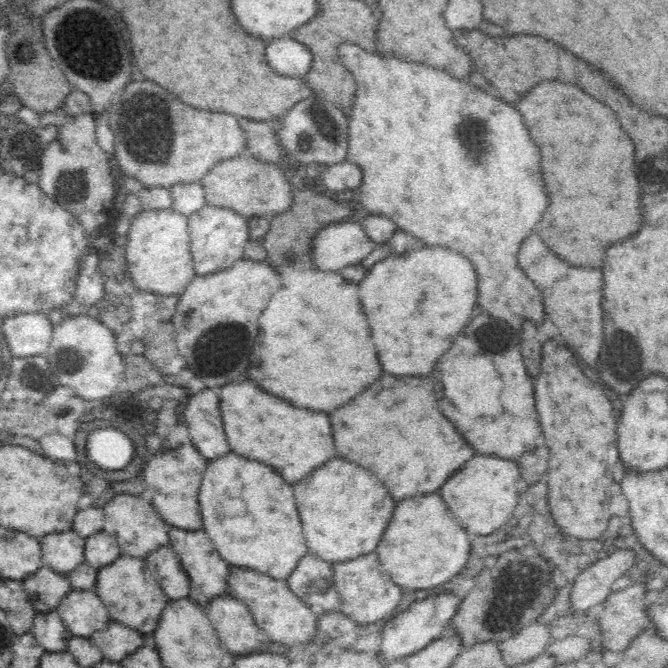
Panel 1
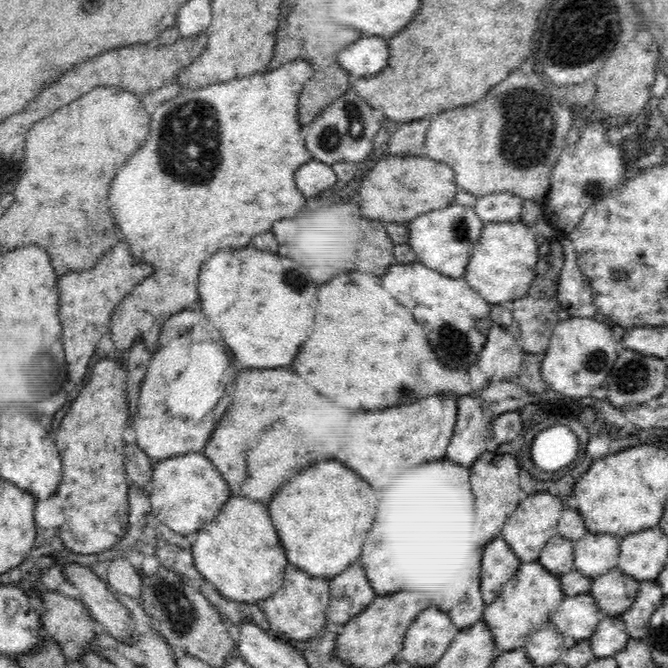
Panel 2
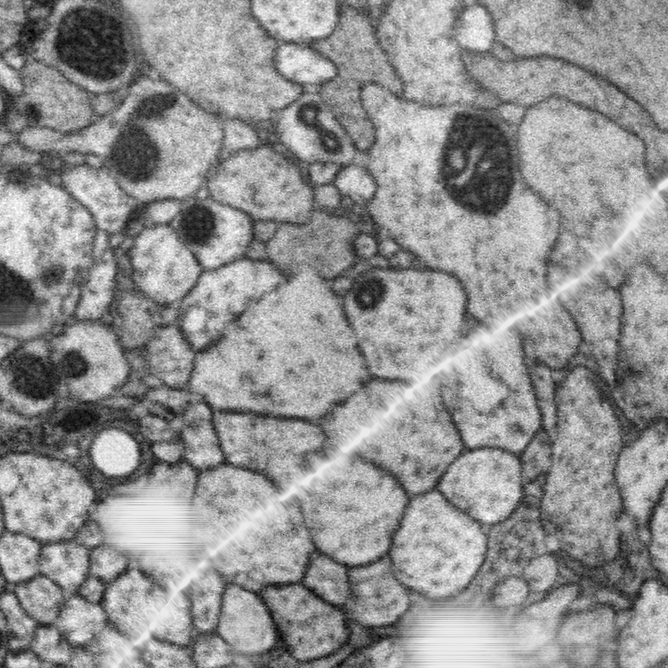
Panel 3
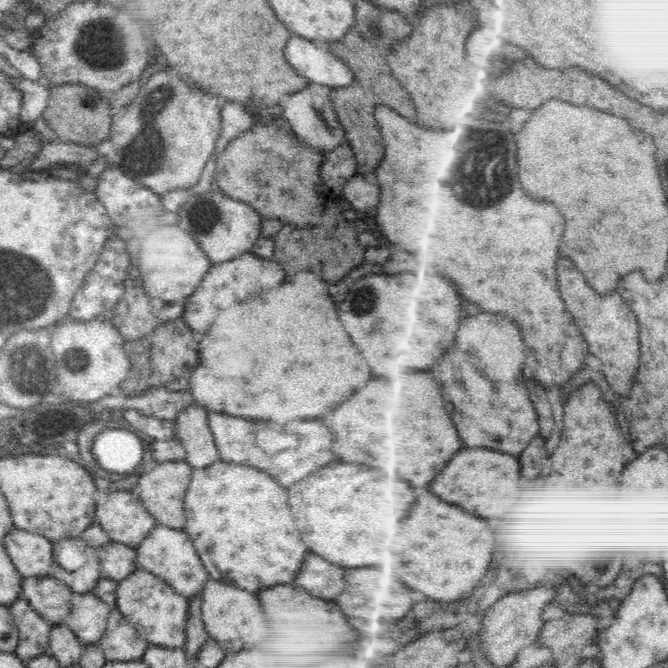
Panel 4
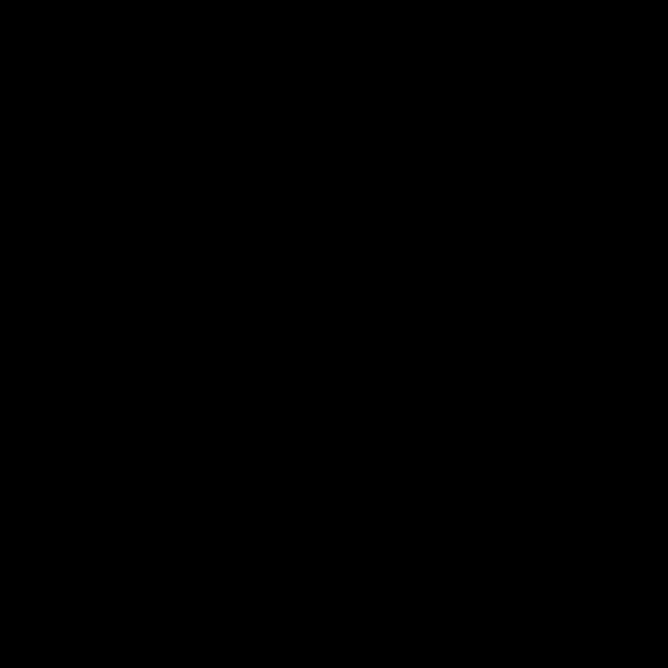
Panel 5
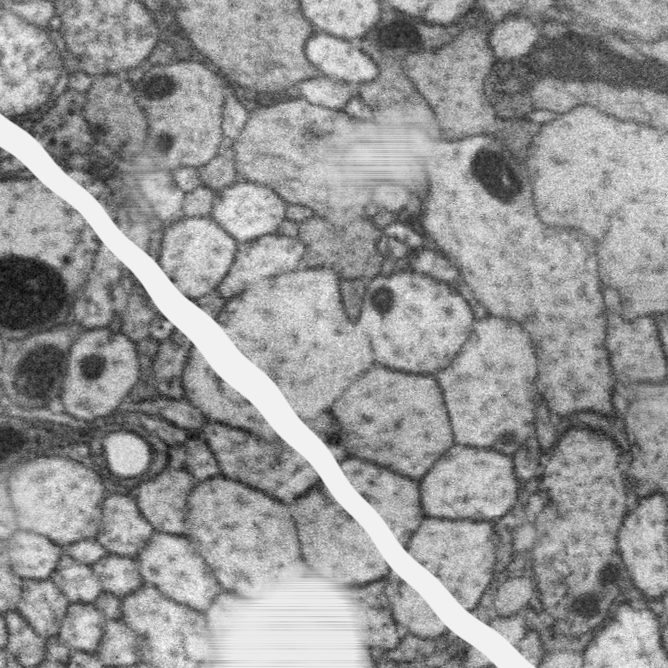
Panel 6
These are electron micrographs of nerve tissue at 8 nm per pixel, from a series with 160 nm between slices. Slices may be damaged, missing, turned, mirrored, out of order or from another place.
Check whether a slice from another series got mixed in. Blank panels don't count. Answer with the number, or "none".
none

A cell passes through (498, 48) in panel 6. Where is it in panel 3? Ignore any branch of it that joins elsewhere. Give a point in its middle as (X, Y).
(475, 31)

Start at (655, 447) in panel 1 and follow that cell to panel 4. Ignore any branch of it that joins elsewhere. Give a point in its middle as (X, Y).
(646, 487)

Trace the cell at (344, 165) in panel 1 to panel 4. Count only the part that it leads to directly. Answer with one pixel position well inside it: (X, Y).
(364, 196)

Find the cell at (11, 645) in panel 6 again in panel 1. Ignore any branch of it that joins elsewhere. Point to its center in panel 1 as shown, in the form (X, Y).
(12, 596)

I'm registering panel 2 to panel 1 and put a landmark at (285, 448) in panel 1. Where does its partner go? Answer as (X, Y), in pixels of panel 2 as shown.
(390, 450)

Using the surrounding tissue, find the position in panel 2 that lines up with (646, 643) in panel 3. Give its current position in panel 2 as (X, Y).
(29, 643)

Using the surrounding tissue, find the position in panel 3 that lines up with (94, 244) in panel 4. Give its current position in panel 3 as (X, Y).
(91, 252)

